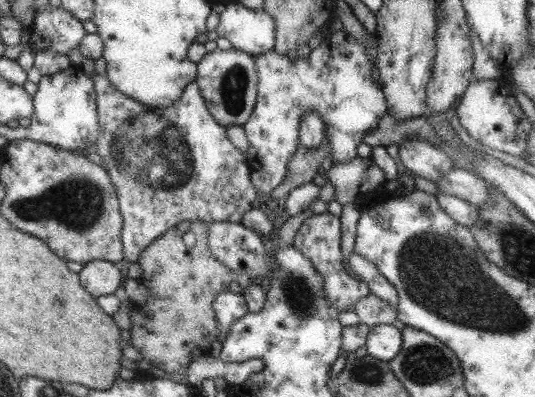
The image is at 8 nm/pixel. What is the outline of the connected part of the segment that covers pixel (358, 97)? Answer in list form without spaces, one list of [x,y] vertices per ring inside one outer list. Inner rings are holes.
[[[344,28],[334,34],[334,39],[323,40],[308,57],[298,57],[296,61],[274,50],[255,56],[257,102],[243,128],[248,139],[245,157],[252,170],[252,184],[264,194],[274,190],[288,173],[288,163],[301,145],[299,128],[305,111],[318,113],[328,128],[325,136],[334,163],[356,157],[364,136],[374,131],[380,118],[388,113],[385,94],[374,82],[374,62],[366,47]]]

